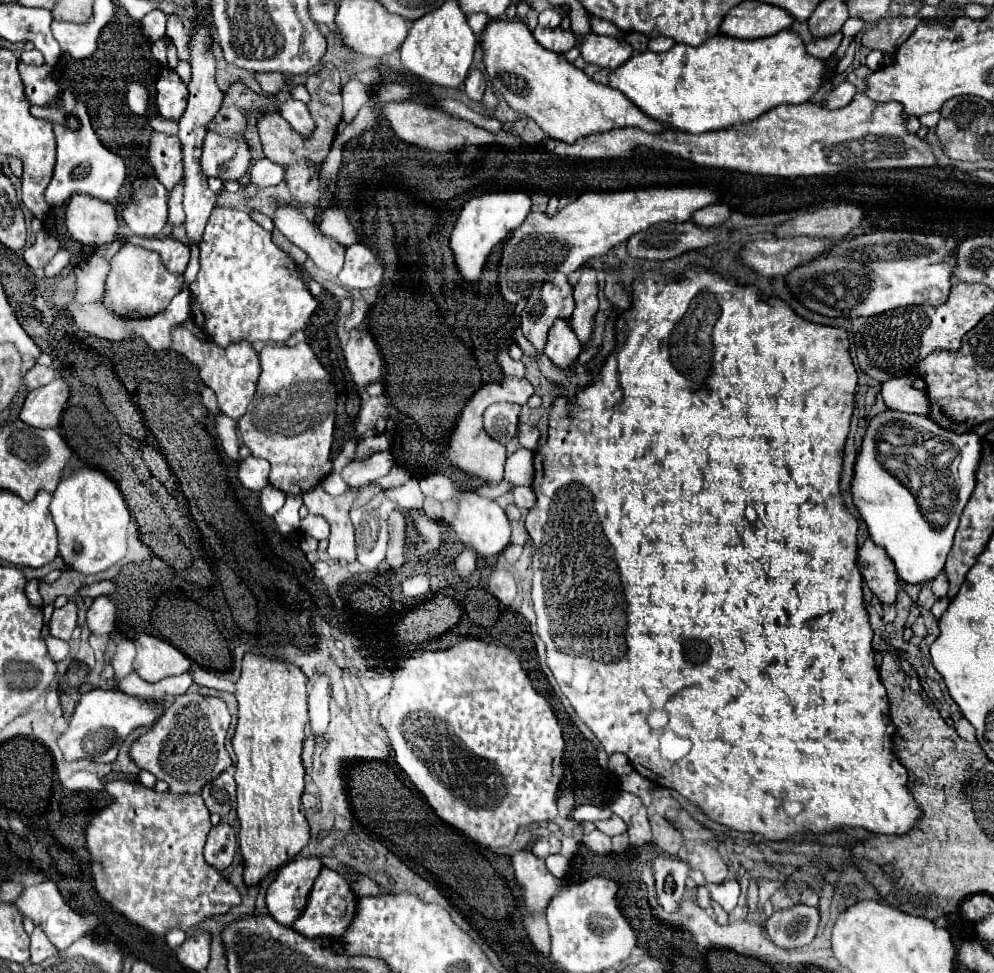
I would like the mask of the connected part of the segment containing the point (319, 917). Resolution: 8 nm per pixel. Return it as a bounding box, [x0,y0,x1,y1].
[292,867,356,937]

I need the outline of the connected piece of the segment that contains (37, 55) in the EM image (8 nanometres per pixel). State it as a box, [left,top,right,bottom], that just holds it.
[20,49,44,65]

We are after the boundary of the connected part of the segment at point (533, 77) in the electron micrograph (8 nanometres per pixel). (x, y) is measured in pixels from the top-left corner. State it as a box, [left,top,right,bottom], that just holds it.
[480,21,672,143]

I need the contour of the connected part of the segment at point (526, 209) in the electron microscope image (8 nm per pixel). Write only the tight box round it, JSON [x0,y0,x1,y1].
[452,191,532,281]

